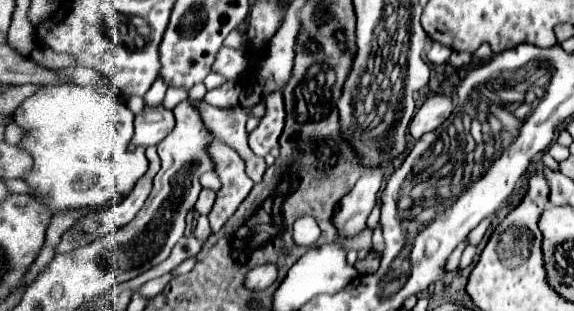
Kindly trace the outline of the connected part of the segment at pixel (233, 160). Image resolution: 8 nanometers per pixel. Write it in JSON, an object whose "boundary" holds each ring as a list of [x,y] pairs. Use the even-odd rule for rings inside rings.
{"boundary":[[[212,140],[210,148],[222,188],[216,194],[216,202],[212,206],[212,212],[208,214],[208,220],[212,232],[218,232],[226,224],[226,220],[236,212],[236,208],[242,204],[242,200],[248,196],[254,182],[246,176],[242,158],[230,146],[226,146],[220,140]]]}

